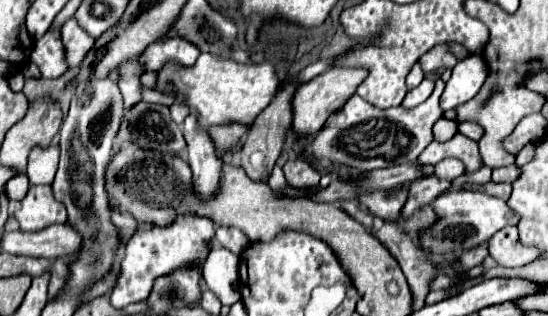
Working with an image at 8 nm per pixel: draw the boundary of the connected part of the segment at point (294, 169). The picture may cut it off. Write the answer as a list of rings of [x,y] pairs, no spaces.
[[[300,158],[288,160],[282,170],[288,186],[292,188],[314,188],[320,182],[320,174],[316,174],[308,162],[300,162]]]

